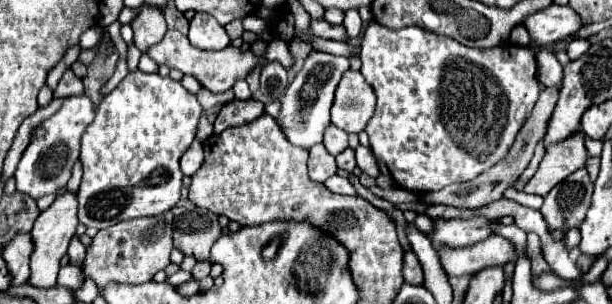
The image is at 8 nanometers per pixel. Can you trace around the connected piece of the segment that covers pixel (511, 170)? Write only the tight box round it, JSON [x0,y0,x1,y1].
[424,89,558,209]

